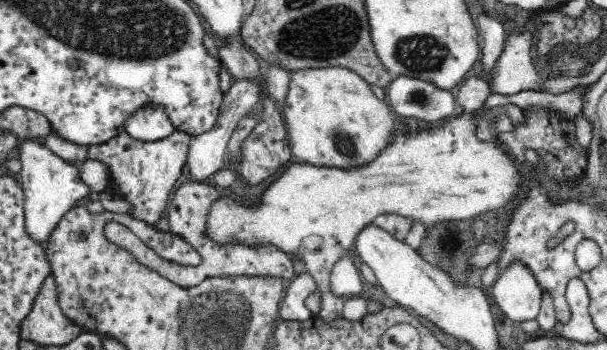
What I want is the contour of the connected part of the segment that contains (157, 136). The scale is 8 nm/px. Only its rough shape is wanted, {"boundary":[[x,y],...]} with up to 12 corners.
{"boundary":[[146,105],[124,122],[133,140],[170,137],[174,124],[162,107]]}

